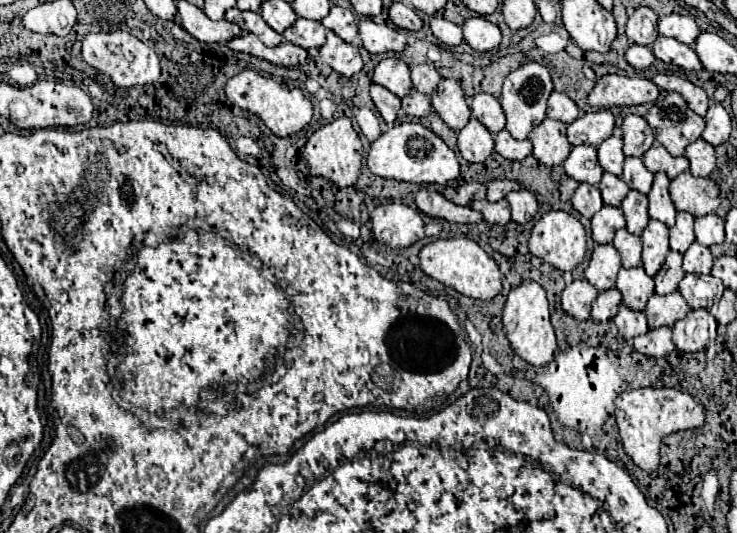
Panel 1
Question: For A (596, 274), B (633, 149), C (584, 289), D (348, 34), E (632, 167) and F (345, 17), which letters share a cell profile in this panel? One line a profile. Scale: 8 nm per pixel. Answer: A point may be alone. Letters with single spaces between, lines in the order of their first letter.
A
B
C
D F
E

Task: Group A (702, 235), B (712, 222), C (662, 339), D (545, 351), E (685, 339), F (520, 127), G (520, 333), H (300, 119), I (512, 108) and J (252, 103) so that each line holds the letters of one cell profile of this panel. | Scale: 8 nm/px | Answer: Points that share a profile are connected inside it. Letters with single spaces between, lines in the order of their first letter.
A B
C
D G
E
F I
H J

